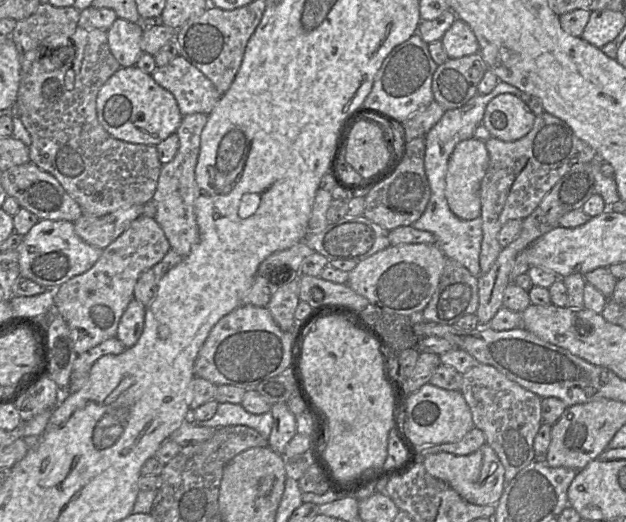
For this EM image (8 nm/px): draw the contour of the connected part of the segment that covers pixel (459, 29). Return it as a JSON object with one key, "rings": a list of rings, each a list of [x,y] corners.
{"rings":[[[458,18],[446,31],[441,41],[451,59],[472,55],[480,50],[479,42],[471,27]]]}

